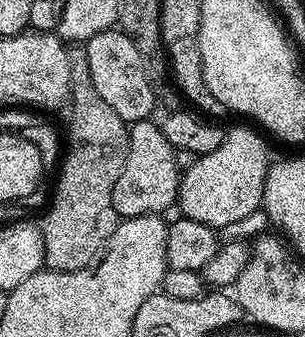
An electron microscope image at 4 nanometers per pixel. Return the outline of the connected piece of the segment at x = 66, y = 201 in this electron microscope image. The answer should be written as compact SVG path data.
M86 55L71 56L71 86L71 113L67 116L65 151L62 153L61 167L58 169L59 185L55 188L55 197L51 200L51 209L48 210L47 217L41 220L43 263L53 272L72 272L95 263L99 253L109 242L113 230L117 230L121 218L113 206L113 186L117 186L117 178L121 178L121 170L125 166L129 150L128 121L121 119L105 103L105 98L101 98L101 94L97 94L97 90L91 87Z

